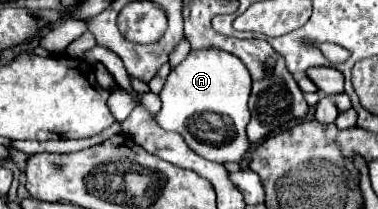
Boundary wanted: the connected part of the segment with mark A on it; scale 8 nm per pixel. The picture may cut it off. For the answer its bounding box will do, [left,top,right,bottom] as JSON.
[155,48,251,162]

